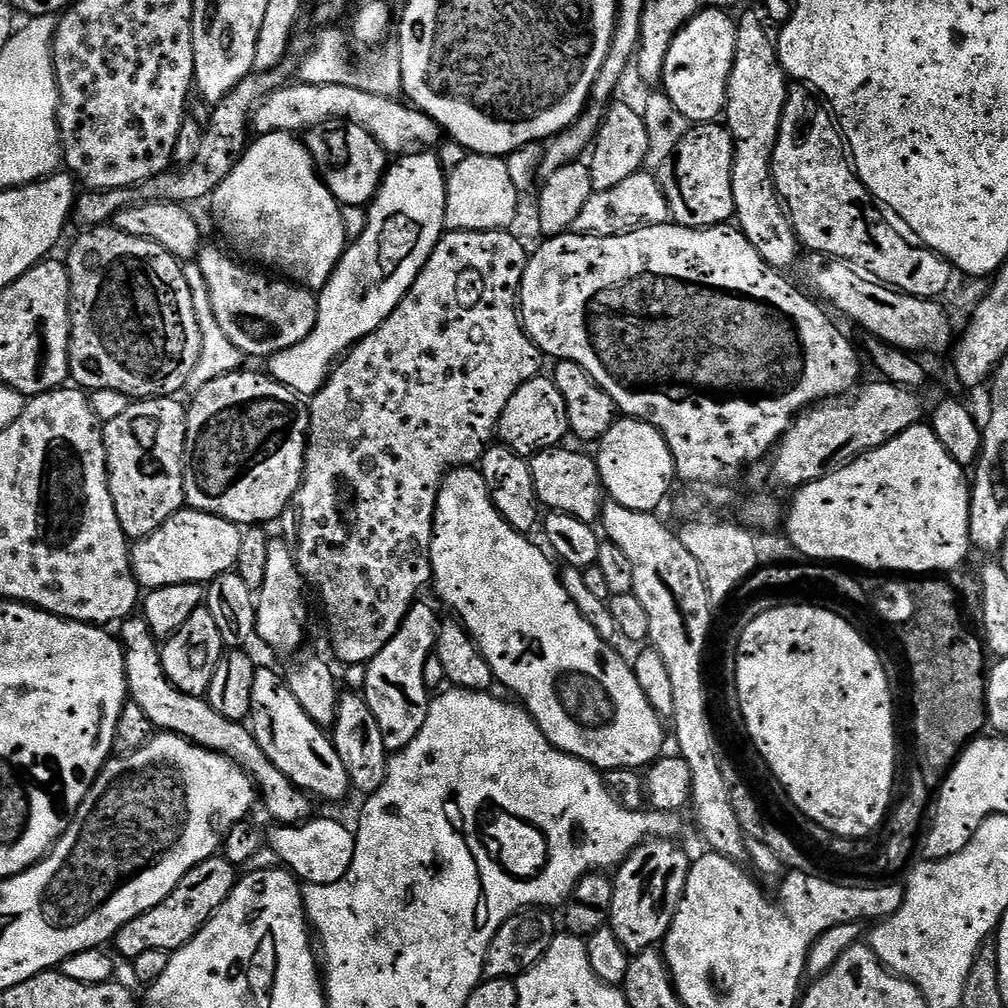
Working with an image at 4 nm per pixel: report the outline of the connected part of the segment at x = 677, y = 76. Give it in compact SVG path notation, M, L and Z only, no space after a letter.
M706 8L699 12L693 20L685 24L683 30L670 42L670 50L666 54L662 92L693 125L710 124L721 119L728 102L728 79L736 57L737 21L728 17L729 13L722 8Z

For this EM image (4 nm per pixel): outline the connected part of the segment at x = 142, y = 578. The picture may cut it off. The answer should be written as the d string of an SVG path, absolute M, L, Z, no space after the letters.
M181 510L158 526L154 534L131 545L132 572L144 590L179 584L207 585L215 576L235 569L243 537L241 525L231 524L226 518L209 512Z

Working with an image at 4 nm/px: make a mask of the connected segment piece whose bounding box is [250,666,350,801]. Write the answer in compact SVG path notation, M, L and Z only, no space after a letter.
M260 666L254 674L250 727L266 758L270 758L270 762L290 778L294 787L301 788L317 801L340 800L350 792L346 766L342 766L342 758L338 758L331 735L317 726L306 710L302 710L287 679L272 668Z

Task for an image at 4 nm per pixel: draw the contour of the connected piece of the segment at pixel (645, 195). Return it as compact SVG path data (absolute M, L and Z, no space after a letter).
M641 170L626 178L626 182L618 182L611 190L593 192L582 214L578 214L578 222L574 222L572 231L582 236L621 236L639 228L667 224L669 220L668 200L661 181L656 181L648 170Z

